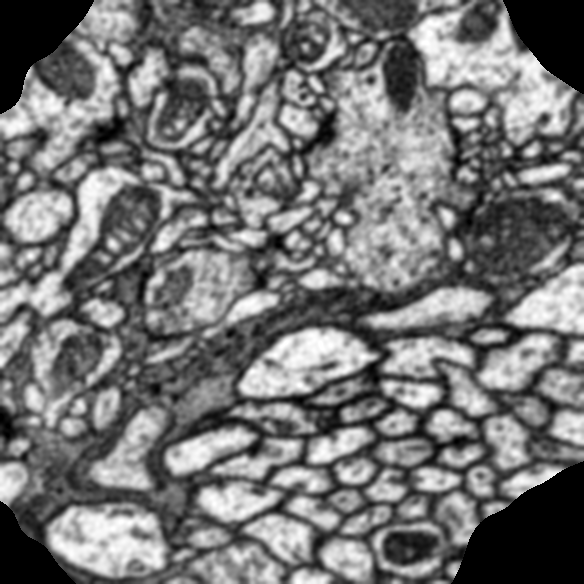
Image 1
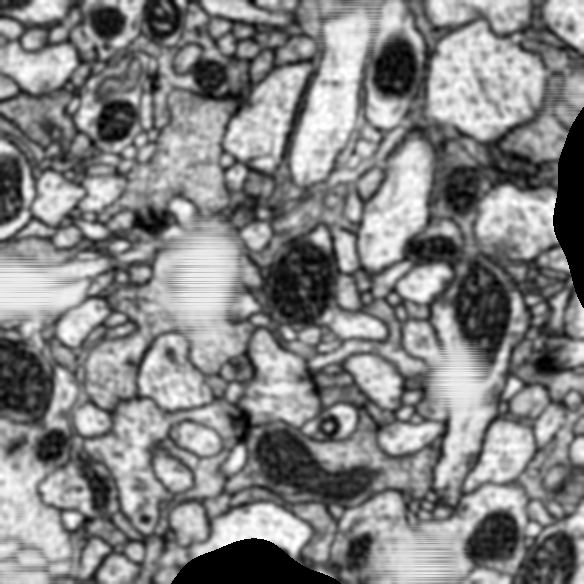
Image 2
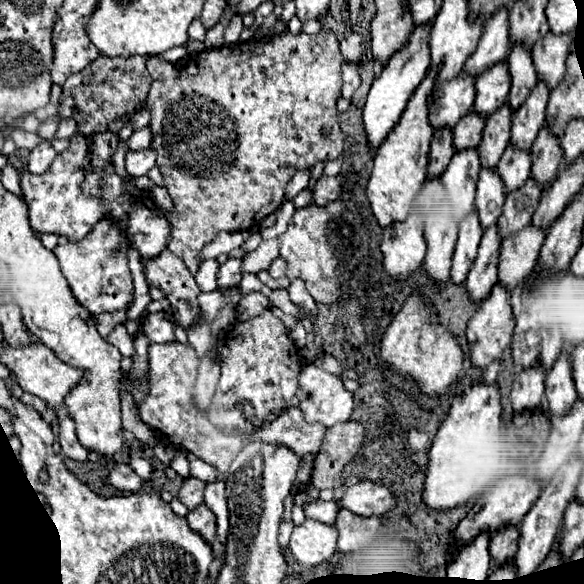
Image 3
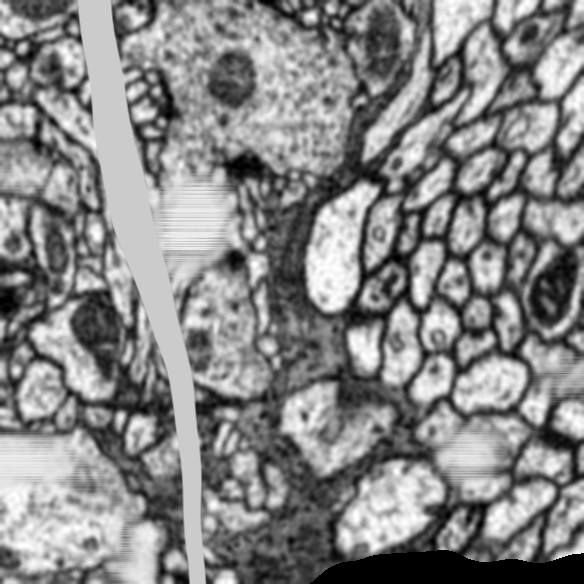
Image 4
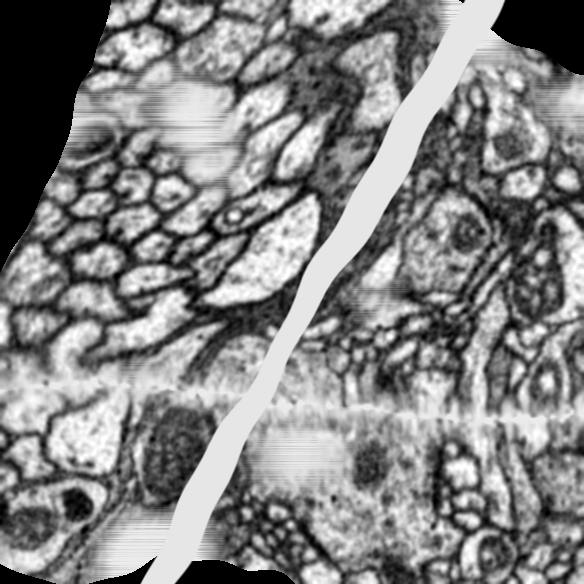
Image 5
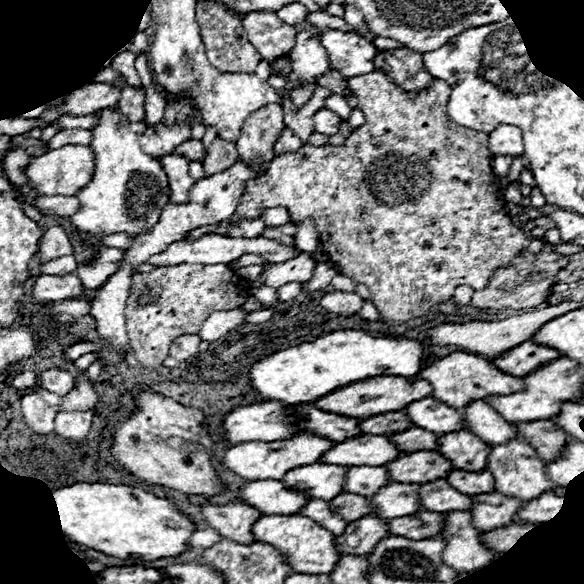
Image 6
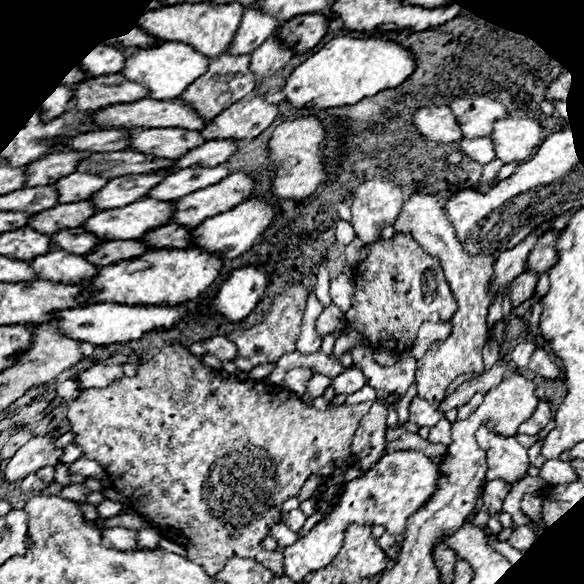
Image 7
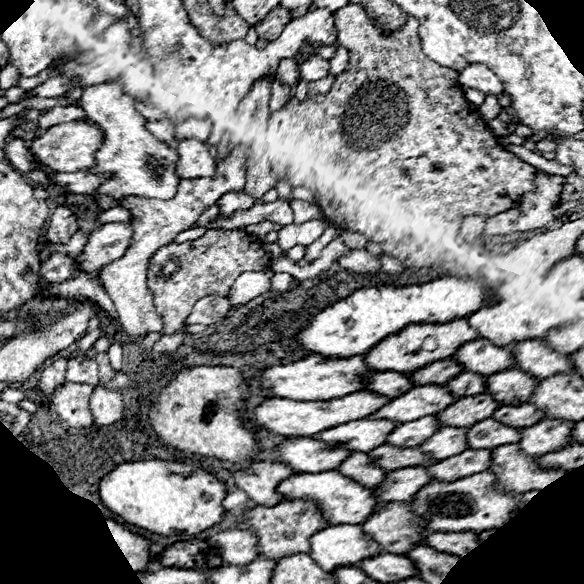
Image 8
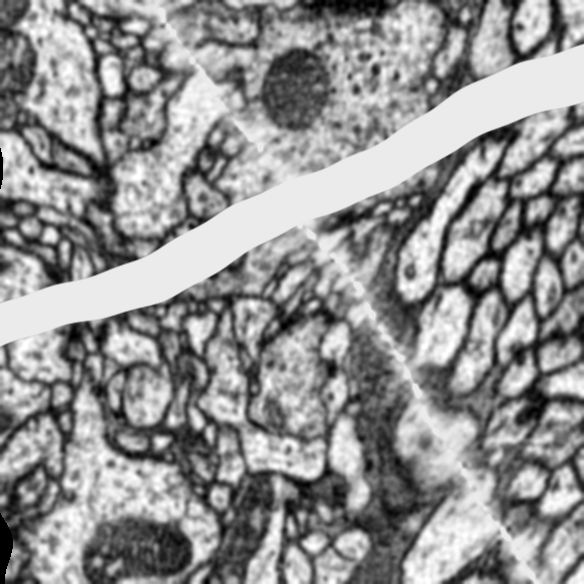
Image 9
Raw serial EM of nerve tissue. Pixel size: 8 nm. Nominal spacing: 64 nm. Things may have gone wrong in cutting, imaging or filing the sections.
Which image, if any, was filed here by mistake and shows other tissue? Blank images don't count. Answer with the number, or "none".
2

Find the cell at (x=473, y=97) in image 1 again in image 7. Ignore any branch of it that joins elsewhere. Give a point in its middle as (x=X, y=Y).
(x=119, y=537)

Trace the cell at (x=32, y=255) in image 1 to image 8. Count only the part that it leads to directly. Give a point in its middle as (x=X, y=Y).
(x=81, y=183)

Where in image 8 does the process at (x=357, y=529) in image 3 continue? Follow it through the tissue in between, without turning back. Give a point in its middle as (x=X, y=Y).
(x=72, y=403)

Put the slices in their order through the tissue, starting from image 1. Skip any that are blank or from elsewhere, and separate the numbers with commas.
1, 5, 4, 6, 8, 9, 7, 3

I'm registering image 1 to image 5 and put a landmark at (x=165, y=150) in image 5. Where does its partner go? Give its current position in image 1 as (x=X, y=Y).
(x=349, y=509)

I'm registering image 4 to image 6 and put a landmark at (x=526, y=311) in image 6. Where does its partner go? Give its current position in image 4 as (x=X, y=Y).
(x=415, y=53)

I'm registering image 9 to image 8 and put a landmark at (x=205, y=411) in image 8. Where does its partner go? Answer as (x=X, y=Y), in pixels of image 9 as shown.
(x=423, y=453)

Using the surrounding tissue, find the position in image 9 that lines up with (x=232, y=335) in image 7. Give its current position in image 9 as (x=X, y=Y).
(x=405, y=228)

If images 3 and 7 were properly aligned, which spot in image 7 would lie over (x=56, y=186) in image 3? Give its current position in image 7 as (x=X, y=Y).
(x=346, y=570)

